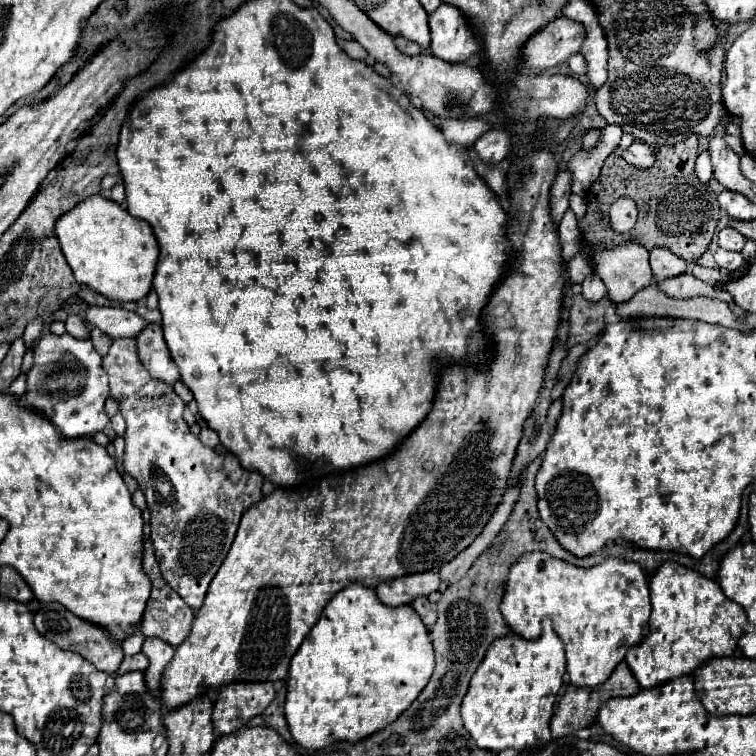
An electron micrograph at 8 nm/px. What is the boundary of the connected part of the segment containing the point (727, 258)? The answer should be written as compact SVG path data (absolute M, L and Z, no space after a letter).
M719 248L715 252L715 262L719 268L725 268L725 270L741 270L745 266L745 258L741 256L741 252L731 252L731 250L723 250Z

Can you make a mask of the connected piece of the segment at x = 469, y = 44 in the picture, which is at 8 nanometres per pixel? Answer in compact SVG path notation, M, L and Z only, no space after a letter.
M441 4L429 14L429 28L431 54L449 64L465 62L481 50L481 42L471 34L467 20L451 4Z

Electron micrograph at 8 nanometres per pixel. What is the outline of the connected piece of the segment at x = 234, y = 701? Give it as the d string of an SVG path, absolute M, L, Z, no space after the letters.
M231 682L221 686L213 704L213 728L219 734L237 732L249 718L261 714L273 696L271 682Z

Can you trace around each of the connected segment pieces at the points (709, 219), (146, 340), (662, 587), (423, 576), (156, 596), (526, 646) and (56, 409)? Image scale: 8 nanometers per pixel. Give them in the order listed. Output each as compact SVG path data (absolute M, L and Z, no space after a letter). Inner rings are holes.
M691 134L677 146L659 146L655 148L655 154L657 162L649 166L649 170L637 170L637 166L629 166L623 158L617 156L609 156L605 160L599 178L593 182L585 196L591 204L587 204L587 216L579 224L581 238L587 246L597 248L613 248L627 240L633 240L647 250L663 246L691 264L707 252L721 212L717 206L717 194L711 192L711 188L695 174L697 134ZM623 196L637 204L639 218L633 230L619 234L609 224L609 208Z
M149 324L145 330L141 330L137 336L137 350L143 366L153 378L163 380L165 384L175 384L179 380L179 370L165 344L161 324Z
M665 562L649 580L649 590L653 604L649 634L635 648L629 648L629 654L625 656L625 662L641 688L653 688L675 676L691 674L711 656L735 654L747 614L721 592L717 582L693 570L677 572L671 562Z
M421 572L421 574L407 574L405 578L393 578L389 582L379 582L375 592L379 600L387 606L401 606L411 604L419 596L427 596L439 590L441 578L437 572Z
M151 540L145 544L145 552L143 552L143 570L145 574L149 576L151 584L153 584L153 590L151 590L151 598L149 598L149 604L145 604L145 614L141 618L141 632L145 634L145 638L161 638L163 642L171 644L173 648L179 646L187 634L191 632L191 626L193 626L193 610L183 602L183 598L173 592L161 578L161 572L159 572L159 566L157 566L157 560L153 558L153 546L151 546Z
M551 622L543 626L541 638L527 640L519 634L497 638L485 652L477 674L461 704L461 718L479 748L501 752L505 748L525 750L541 748L551 740L549 720L553 716L555 696L563 684L565 650L561 638L553 634Z
M69 334L43 336L35 346L35 364L27 372L27 392L25 404L31 410L41 412L65 438L81 438L101 432L109 418L103 410L103 404L109 396L109 382L107 374L101 366L101 356L95 352L91 340L77 340ZM65 358L71 358L71 364L83 368L85 384L77 392L67 392L65 388Z

